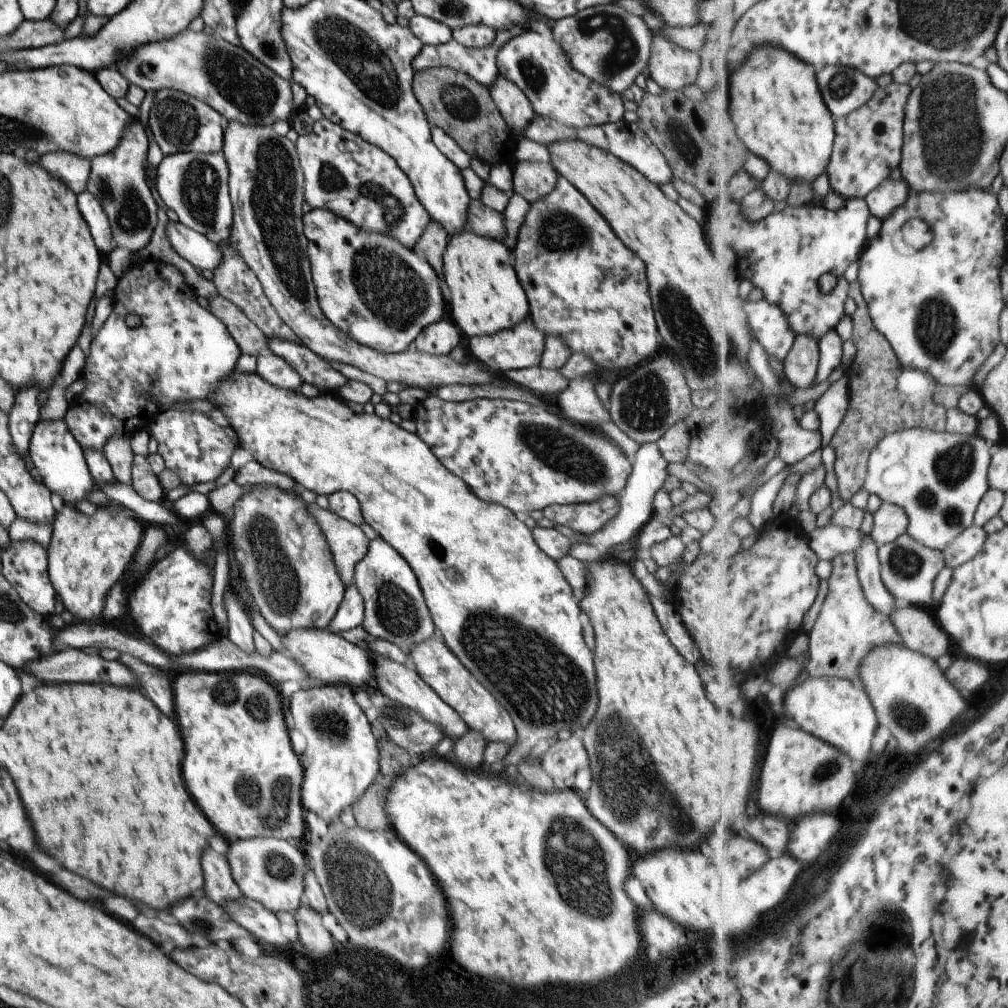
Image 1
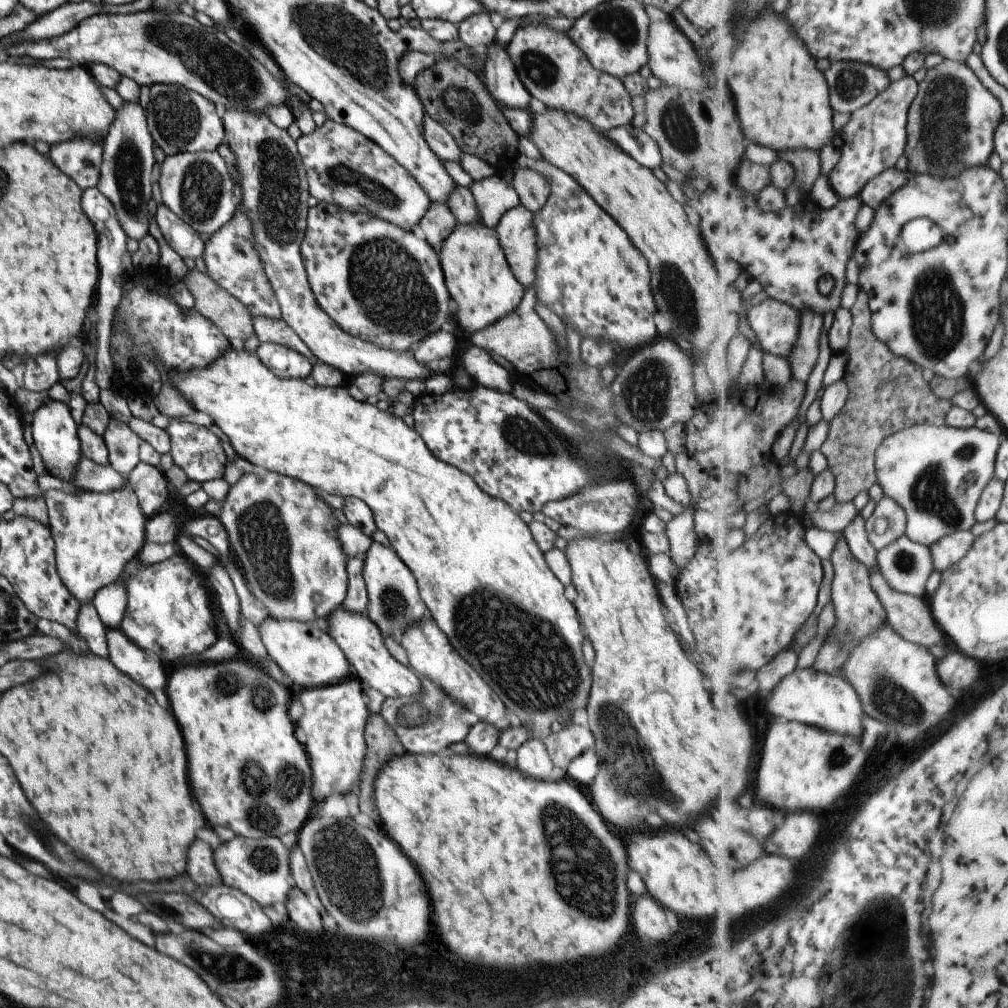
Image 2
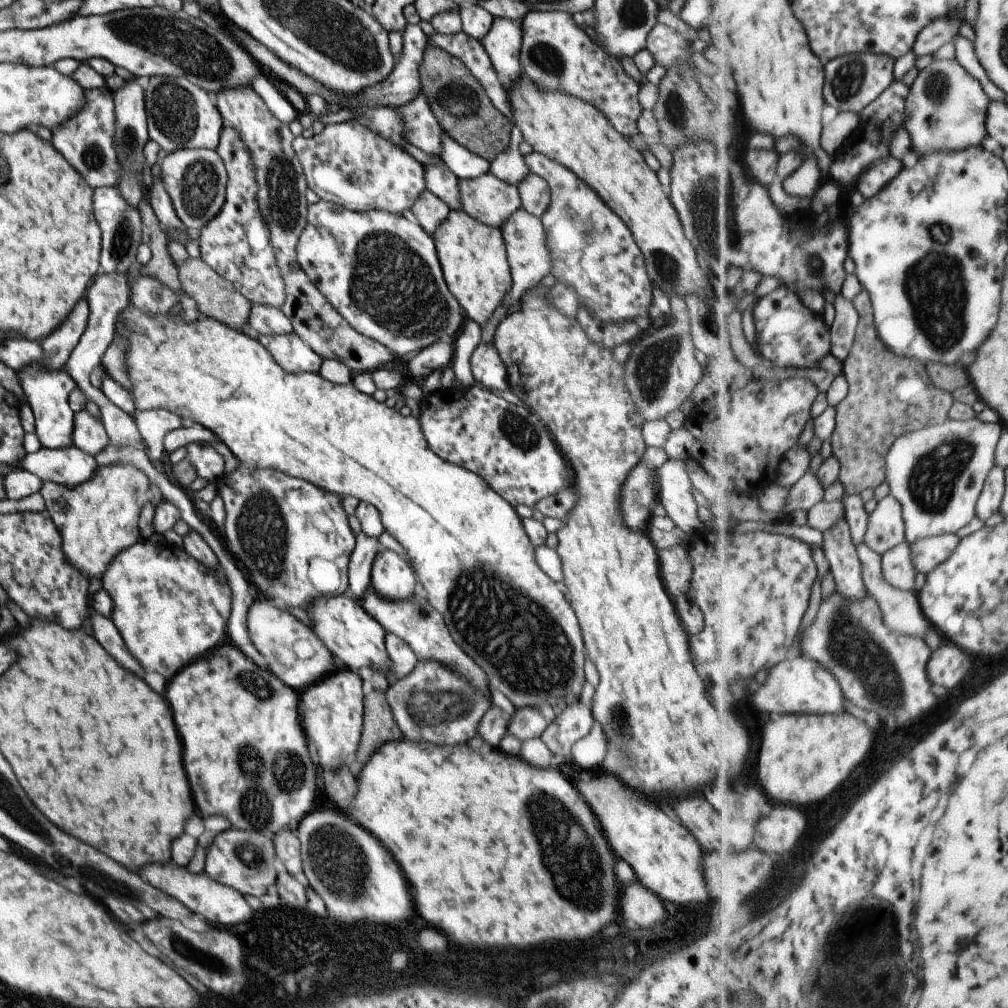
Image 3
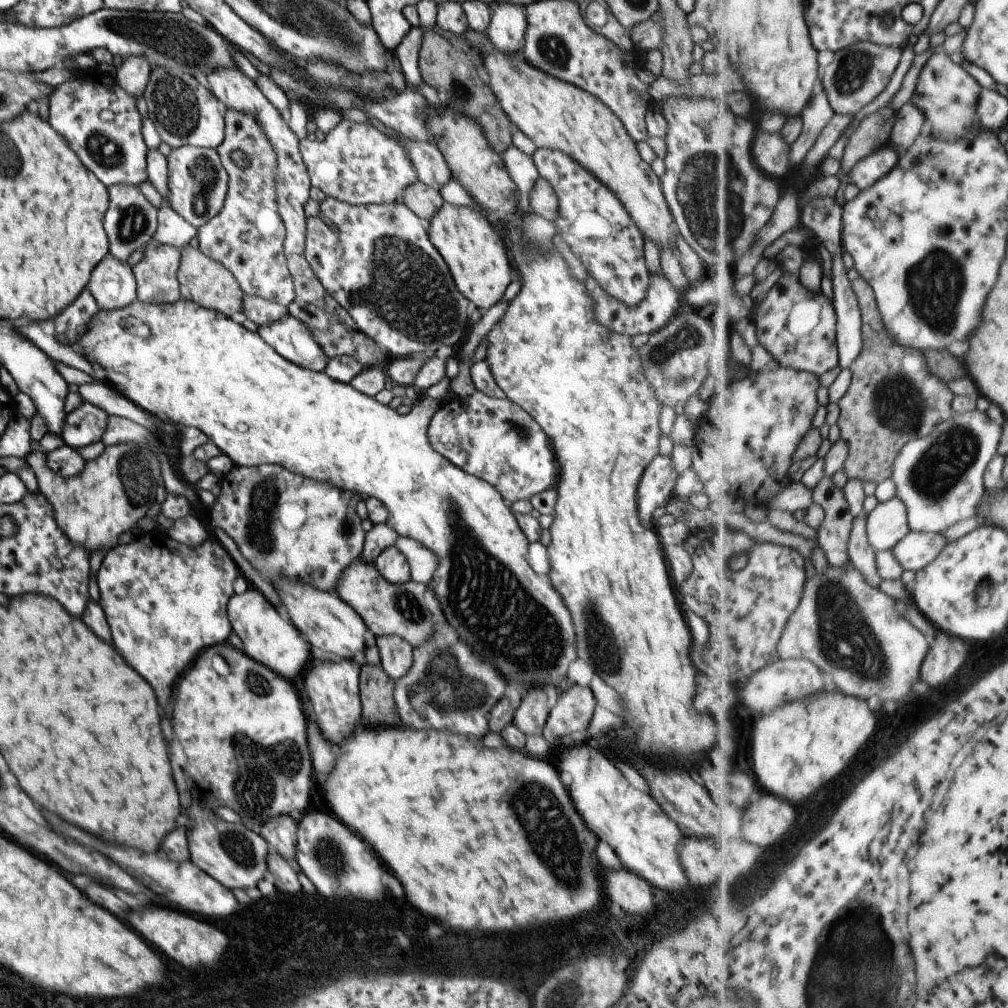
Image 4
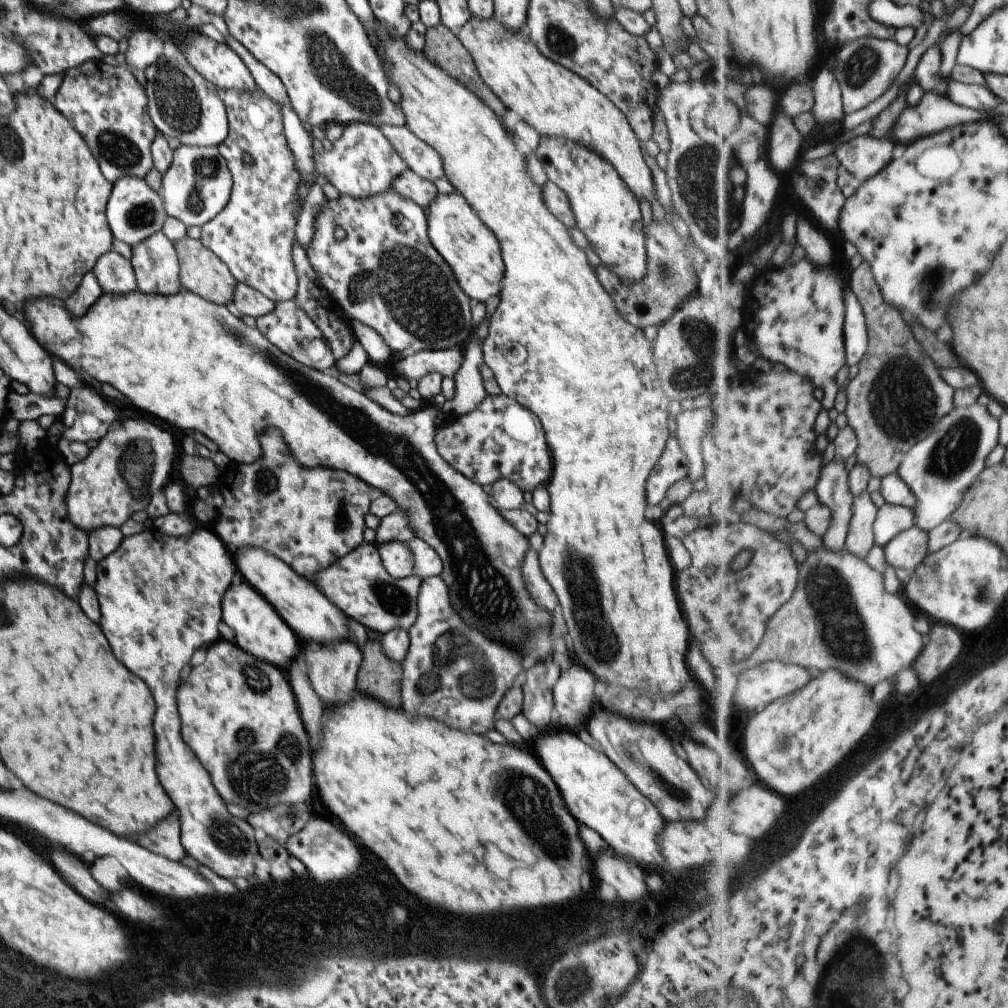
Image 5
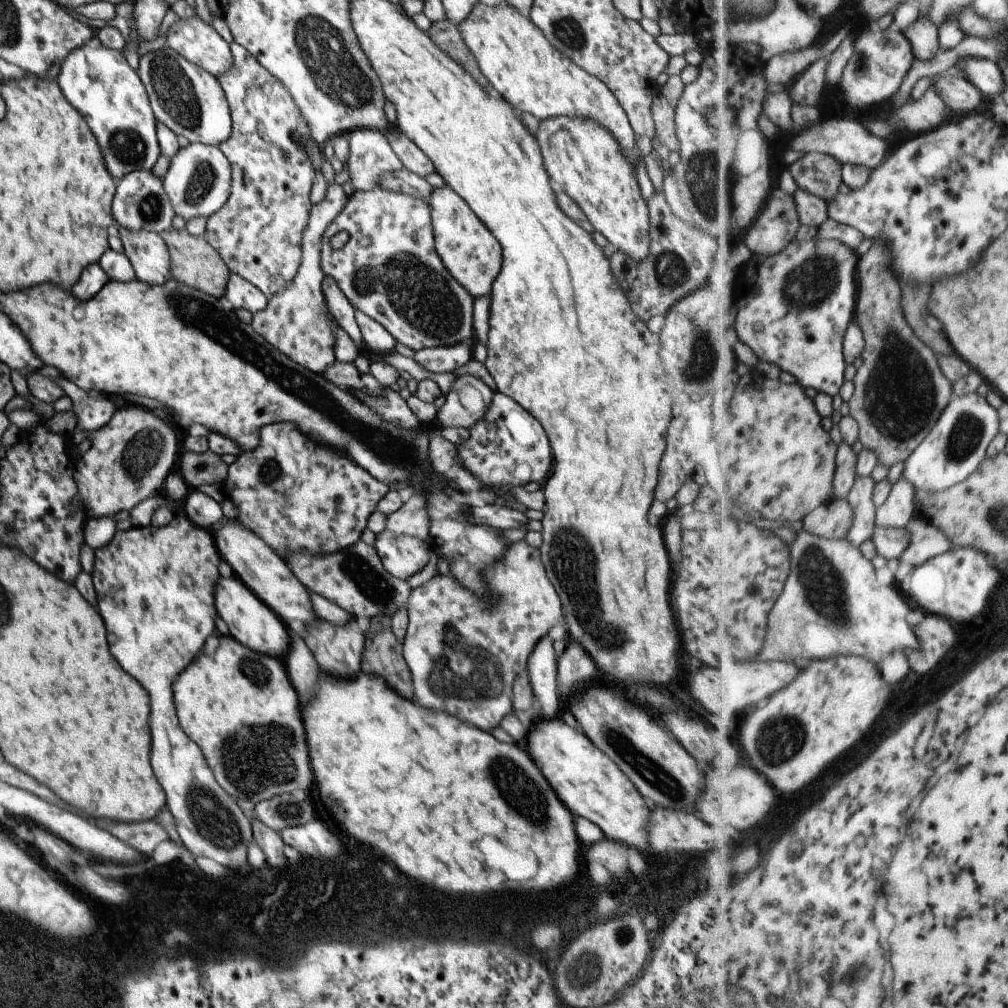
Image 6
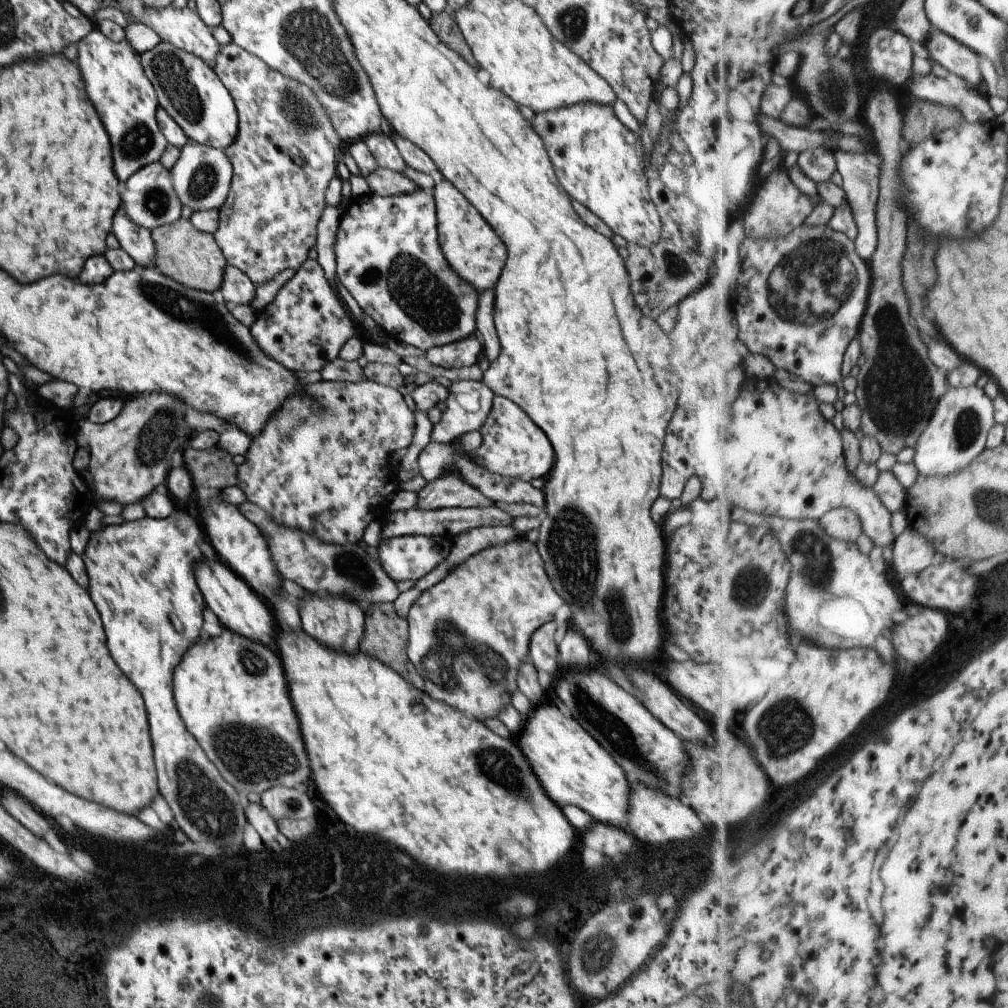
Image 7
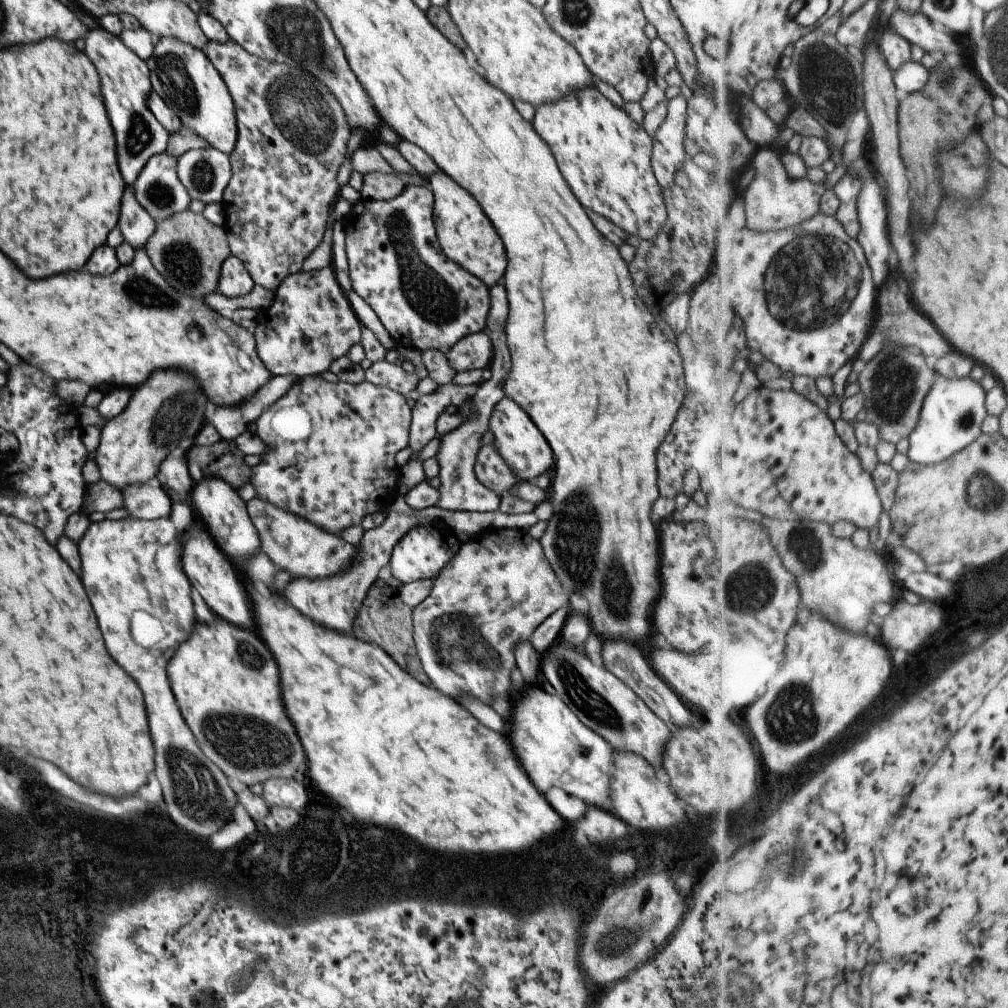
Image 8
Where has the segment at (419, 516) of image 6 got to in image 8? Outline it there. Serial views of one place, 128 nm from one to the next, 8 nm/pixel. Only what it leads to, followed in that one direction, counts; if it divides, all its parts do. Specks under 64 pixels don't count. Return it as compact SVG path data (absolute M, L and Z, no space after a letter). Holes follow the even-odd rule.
M497 284L488 287L489 310L487 320L484 326L485 333L488 334L491 344L493 344L493 356L488 364L489 380L479 383L479 390L475 392L471 400L471 414L467 416L457 428L441 435L439 437L439 448L434 457L437 460L439 487L439 500L435 502L435 507L443 510L467 511L467 512L495 512L498 510L500 496L485 488L483 484L477 482L474 475L473 466L475 466L475 457L479 448L481 448L480 439L482 435L489 430L487 422L491 416L493 406L505 397L503 394L503 382L511 366L511 358L505 338L505 318L507 318L507 302L505 302L505 292L503 286Z

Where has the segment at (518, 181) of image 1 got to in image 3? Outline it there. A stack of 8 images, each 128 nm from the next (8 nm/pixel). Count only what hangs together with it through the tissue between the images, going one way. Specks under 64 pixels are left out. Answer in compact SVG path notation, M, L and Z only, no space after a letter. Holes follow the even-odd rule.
M529 173L519 184L516 184L520 207L539 218L550 201L550 190L543 178Z

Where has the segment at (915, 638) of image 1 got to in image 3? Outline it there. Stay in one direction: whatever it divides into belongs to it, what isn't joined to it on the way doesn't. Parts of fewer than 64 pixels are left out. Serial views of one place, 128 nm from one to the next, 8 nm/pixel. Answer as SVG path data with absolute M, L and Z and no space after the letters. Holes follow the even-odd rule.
M863 542L863 544L859 544L859 546L856 546L856 549L861 559L861 566L863 566L863 578L868 594L871 594L880 603L881 610L884 613L884 621L887 625L893 631L901 632L901 634L925 638L929 634L929 630L933 629L933 626L923 612L922 603L919 602L917 593L915 591L901 590L889 584L885 580L885 576L883 576L883 555L875 552L867 543Z

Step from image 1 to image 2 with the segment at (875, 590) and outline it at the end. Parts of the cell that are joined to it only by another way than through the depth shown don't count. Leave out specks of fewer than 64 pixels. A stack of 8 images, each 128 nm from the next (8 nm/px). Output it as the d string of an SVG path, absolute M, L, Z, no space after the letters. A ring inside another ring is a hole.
M857 514L857 518L844 531L844 536L853 554L873 570L878 564L878 550L869 540L866 520L861 514Z

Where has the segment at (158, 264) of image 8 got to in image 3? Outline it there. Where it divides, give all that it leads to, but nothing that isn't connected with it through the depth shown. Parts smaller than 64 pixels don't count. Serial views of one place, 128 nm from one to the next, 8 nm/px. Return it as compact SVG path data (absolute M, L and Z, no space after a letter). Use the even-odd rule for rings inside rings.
M187 257L183 261L176 262L175 265L181 289L195 300L195 306L197 306L200 316L215 318L217 322L238 330L248 322L250 302L233 288L233 284L227 278L219 276L201 258Z

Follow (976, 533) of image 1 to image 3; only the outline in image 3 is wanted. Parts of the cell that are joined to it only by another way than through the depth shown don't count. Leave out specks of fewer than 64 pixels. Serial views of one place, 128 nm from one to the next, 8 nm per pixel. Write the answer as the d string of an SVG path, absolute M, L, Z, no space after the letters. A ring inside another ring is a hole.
M947 533L911 543L913 564L917 572L927 575L931 570L935 570L957 550L959 542L961 538L957 536L957 533Z

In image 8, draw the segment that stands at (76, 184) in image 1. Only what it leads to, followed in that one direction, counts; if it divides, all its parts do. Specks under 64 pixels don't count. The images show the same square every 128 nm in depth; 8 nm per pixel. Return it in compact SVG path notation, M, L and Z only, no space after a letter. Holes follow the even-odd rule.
M101 27L86 33L83 51L99 76L101 100L115 136L117 168L123 182L126 185L132 184L149 158L164 152L169 140L168 132L155 120L147 106L147 96L152 90L149 69L143 60L139 60L129 48L121 44L119 38Z

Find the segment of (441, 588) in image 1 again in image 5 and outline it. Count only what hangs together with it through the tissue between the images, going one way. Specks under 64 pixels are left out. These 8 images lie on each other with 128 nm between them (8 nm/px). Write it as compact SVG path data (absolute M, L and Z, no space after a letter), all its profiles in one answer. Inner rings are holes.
M180 286L180 290L177 294L169 294L169 296L159 296L159 294L143 294L139 290L135 289L133 292L127 292L127 294L109 294L101 293L99 298L93 302L93 306L87 310L87 314L83 318L71 318L61 306L57 304L51 304L51 302L31 302L29 306L25 306L25 314L27 314L27 322L25 322L25 328L29 330L29 334L35 338L37 344L49 354L49 356L56 357L68 366L73 376L81 378L93 386L98 384L108 384L115 390L118 390L130 404L133 404L134 410L141 412L142 414L151 414L151 416L157 416L161 420L166 420L169 424L186 430L188 433L191 431L201 432L211 442L215 442L215 446L218 446L218 450L223 452L231 463L238 464L251 464L255 462L257 458L261 458L261 446L259 446L259 436L267 430L267 428L275 428L281 432L281 438L287 446L287 450L291 452L291 456L305 468L315 468L315 466L323 466L323 468L335 468L335 470L345 470L349 472L351 476L357 476L361 482L367 484L367 489L372 490L374 493L387 494L393 502L395 502L396 508L403 510L405 518L407 518L407 524L411 528L411 532L415 534L415 537L420 538L435 550L437 556L441 559L441 580L445 582L447 586L447 594L449 594L449 602L451 602L451 608L455 610L455 614L469 626L469 628L475 628L477 632L481 632L487 640L493 640L493 642L499 642L499 644L505 644L509 648L513 648L519 656L523 658L533 658L533 662L545 662L547 658L551 658L555 652L559 652L561 656L567 654L567 648L565 648L565 642L561 636L553 636L551 634L551 614L547 610L541 610L527 594L525 586L523 586L523 578L521 578L521 562L523 562L523 556L525 552L530 548L527 544L527 539L515 530L509 522L505 522L501 518L501 514L497 512L497 509L493 508L487 500L487 494L485 489L480 484L465 478L462 474L459 474L456 470L453 470L444 458L437 452L434 434L436 433L435 416L440 406L435 406L433 403L427 403L421 410L417 412L406 412L396 415L391 414L388 410L381 408L379 404L375 404L368 396L365 396L362 392L353 389L351 386L342 383L335 374L331 372L319 372L313 368L309 368L296 360L293 360L290 356L281 352L276 346L273 346L256 328L249 328L242 320L229 313L225 306L219 306L213 304L213 302L207 302L205 298L185 290L183 286Z

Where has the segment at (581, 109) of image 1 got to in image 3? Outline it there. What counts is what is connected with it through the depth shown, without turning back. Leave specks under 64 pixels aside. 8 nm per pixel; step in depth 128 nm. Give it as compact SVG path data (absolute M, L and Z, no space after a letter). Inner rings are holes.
M527 12L522 19L518 62L521 74L527 76L537 90L577 96L597 108L615 132L627 138L637 131L641 106L637 100L640 85L630 78L621 64L609 58L593 42L567 12Z

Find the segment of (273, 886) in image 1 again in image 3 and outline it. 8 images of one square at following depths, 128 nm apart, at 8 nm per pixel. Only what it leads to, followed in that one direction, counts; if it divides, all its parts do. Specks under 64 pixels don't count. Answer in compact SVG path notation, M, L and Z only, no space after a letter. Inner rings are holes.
M235 826L221 831L213 837L205 849L203 873L211 880L233 888L239 894L252 894L259 897L275 885L276 871L273 861L273 842L256 832L239 830Z

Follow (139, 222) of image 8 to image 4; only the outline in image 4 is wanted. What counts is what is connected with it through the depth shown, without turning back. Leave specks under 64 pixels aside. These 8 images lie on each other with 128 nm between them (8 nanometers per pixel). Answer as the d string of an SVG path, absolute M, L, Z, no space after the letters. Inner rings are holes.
M150 239L141 260L131 266L136 282L136 300L143 304L171 304L180 298L176 268L180 247Z

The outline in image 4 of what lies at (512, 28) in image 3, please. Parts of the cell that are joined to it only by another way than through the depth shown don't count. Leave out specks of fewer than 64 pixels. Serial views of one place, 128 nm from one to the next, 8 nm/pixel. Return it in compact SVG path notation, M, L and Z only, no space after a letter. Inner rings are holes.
M495 2L490 5L490 21L484 34L495 50L513 54L522 46L526 27L525 7L509 2Z

